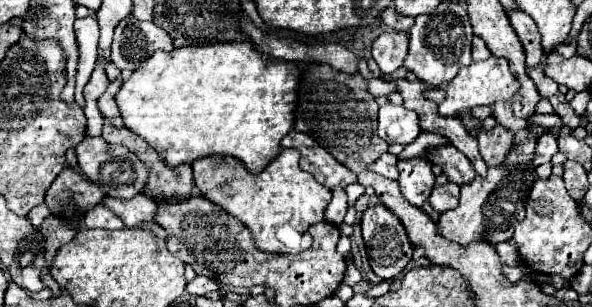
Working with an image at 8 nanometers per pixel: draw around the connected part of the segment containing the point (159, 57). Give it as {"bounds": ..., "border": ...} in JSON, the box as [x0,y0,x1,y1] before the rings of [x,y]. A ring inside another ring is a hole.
{"bounds":[115,42,303,174],"border":[[[251,42],[187,46],[175,48],[173,52],[155,52],[145,66],[125,80],[115,100],[125,126],[147,140],[155,150],[167,154],[169,166],[191,164],[211,154],[231,154],[239,158],[251,174],[259,174],[269,166],[271,158],[277,158],[283,136],[293,128],[301,72],[303,62],[273,58],[267,62]]]}

